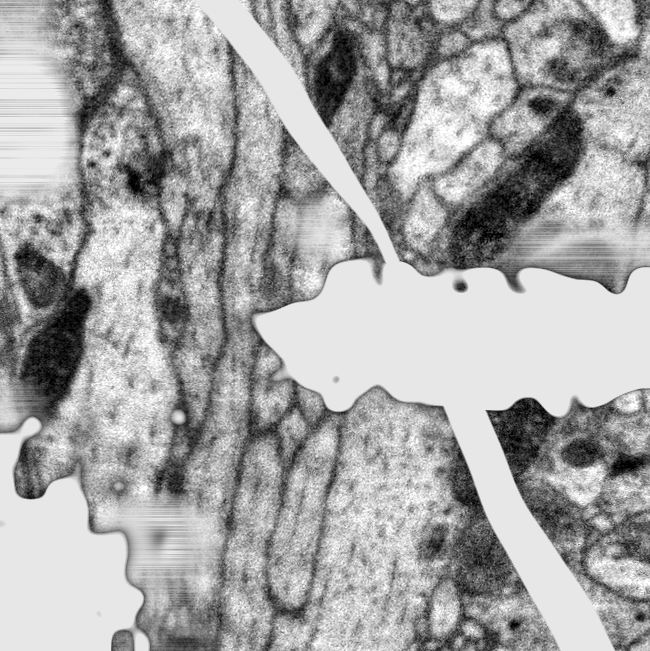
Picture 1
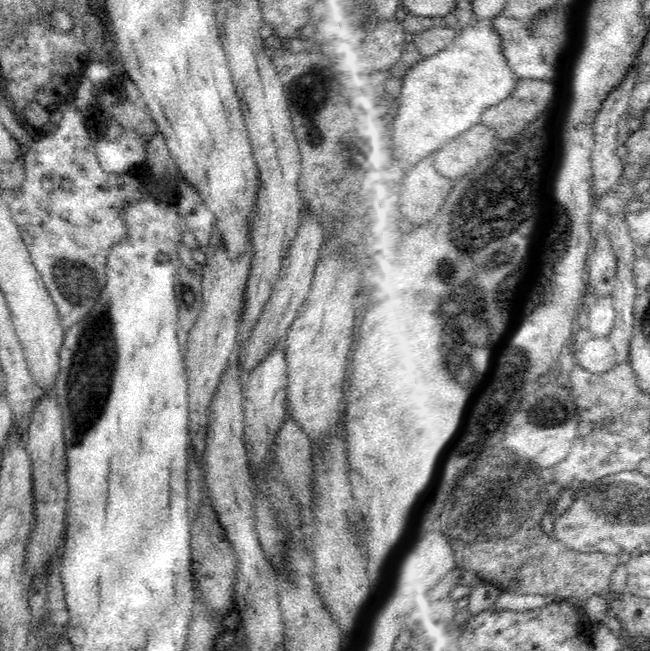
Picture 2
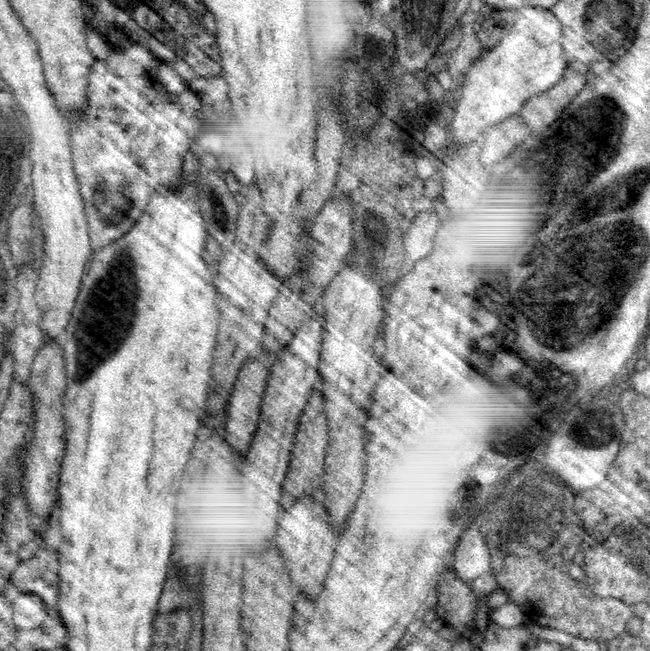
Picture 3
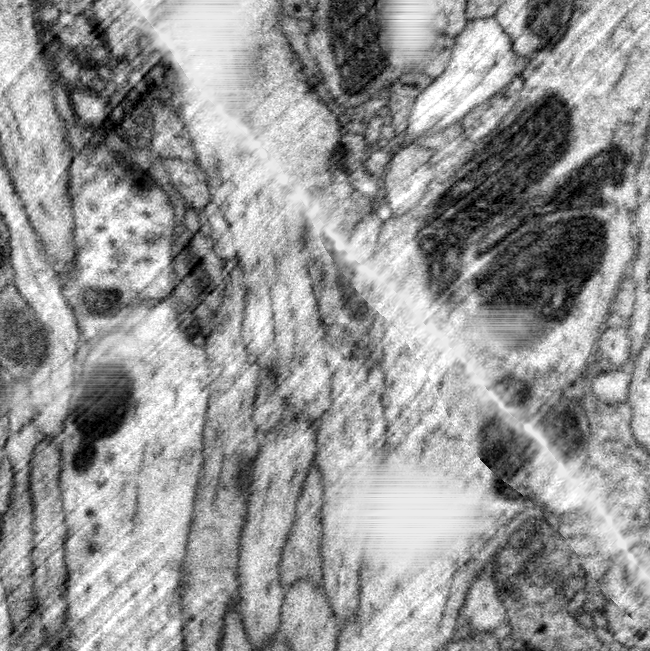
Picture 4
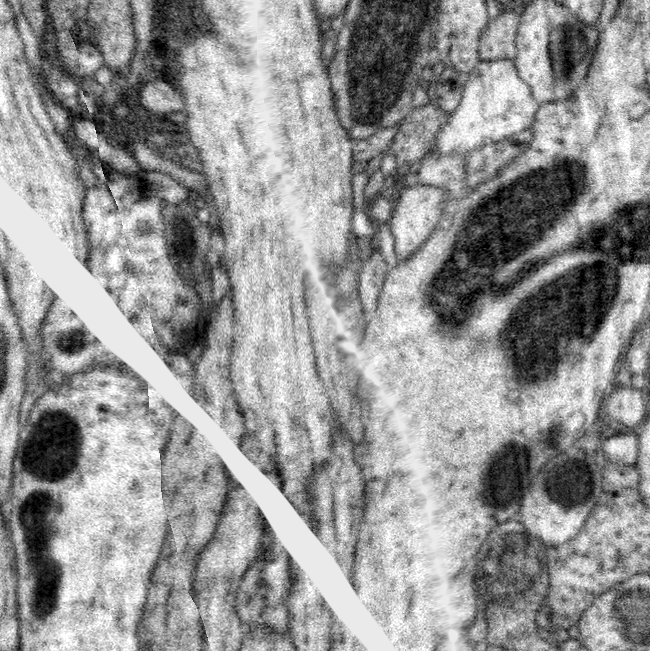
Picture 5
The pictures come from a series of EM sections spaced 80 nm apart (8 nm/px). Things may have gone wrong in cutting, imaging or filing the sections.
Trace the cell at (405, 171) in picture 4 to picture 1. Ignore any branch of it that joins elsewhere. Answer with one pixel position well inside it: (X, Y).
(426, 216)

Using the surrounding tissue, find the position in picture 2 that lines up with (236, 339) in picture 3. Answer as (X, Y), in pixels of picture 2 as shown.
(203, 398)

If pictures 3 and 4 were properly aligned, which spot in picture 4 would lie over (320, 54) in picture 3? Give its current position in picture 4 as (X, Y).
(255, 91)

